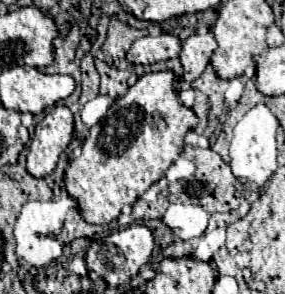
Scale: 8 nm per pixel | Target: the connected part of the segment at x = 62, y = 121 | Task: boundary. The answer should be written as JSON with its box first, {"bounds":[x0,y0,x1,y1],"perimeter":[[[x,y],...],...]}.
{"bounds":[27,105,73,177],"perimeter":[[[57,105],[37,123],[35,137],[27,151],[27,171],[33,177],[49,177],[53,173],[61,151],[65,151],[73,139],[73,127],[73,113],[65,105]]]}

